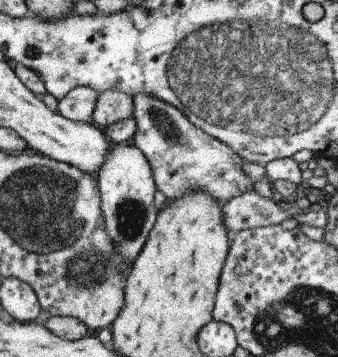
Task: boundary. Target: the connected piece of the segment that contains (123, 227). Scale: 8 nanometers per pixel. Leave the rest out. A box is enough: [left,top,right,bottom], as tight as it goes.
[95,143,158,263]

